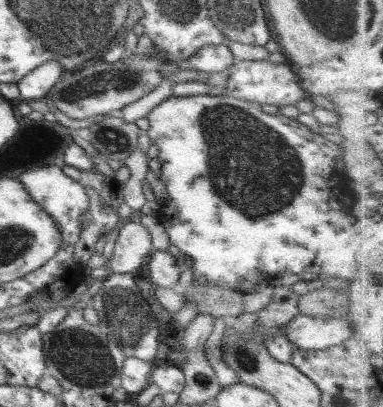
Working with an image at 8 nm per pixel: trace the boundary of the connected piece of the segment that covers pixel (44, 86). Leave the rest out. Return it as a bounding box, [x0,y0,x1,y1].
[18,61,66,99]

